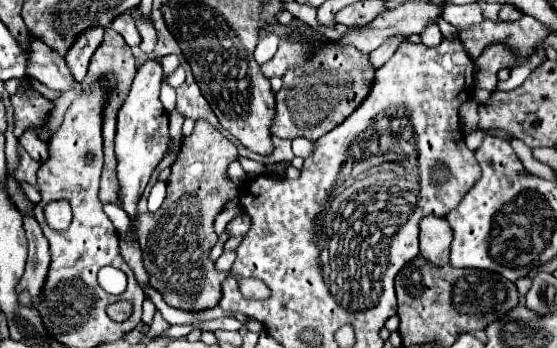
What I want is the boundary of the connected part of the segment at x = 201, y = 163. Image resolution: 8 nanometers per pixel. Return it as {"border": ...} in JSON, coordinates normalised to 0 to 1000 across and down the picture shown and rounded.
{"border":[[[354,342],[346,382],[325,417],[307,509],[300,514],[296,583],[282,612],[246,612],[239,629],[268,813],[307,882],[361,894],[386,882],[393,865],[393,813],[408,784],[386,779],[382,750],[375,750],[375,721],[390,698],[390,675],[382,664],[386,618],[397,612],[400,589],[429,555],[418,543],[418,526],[404,497],[411,468],[425,451],[425,422],[404,388],[397,388],[368,342]]]}

